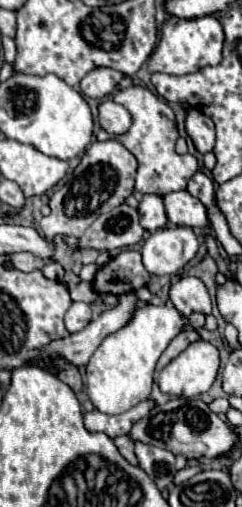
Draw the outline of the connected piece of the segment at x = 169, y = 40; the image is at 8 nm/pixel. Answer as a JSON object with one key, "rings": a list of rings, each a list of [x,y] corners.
{"rings":[[[203,16],[195,20],[169,18],[163,26],[161,40],[153,54],[149,56],[149,72],[165,72],[165,74],[189,74],[197,72],[205,66],[215,66],[221,62],[223,48],[223,28],[213,16]]]}

